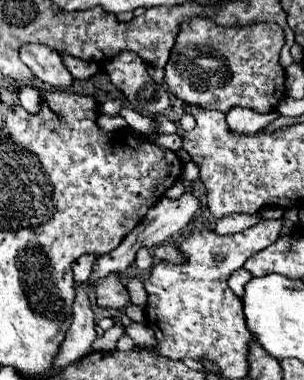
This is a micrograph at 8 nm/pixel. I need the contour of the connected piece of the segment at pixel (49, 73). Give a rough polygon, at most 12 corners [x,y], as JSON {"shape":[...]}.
{"shape":[[23,44],[19,58],[35,78],[67,88],[61,56],[45,44]]}

